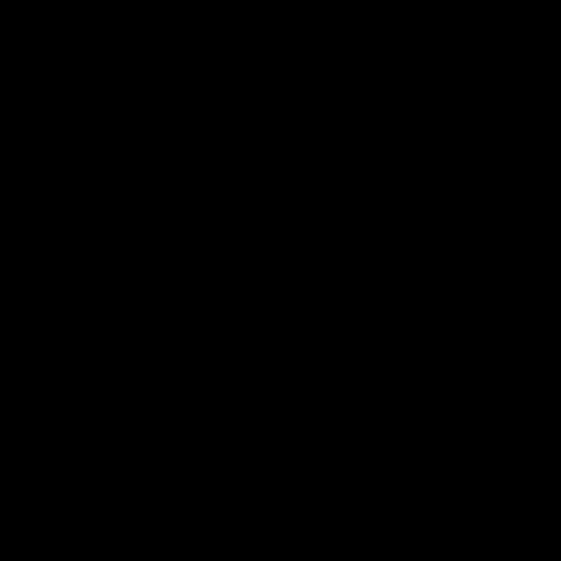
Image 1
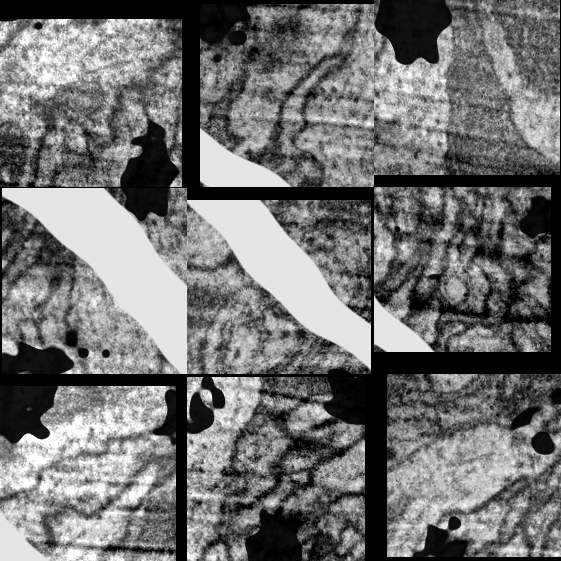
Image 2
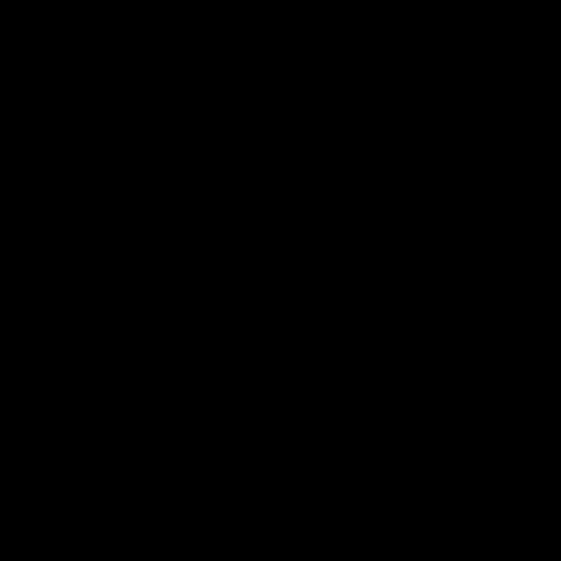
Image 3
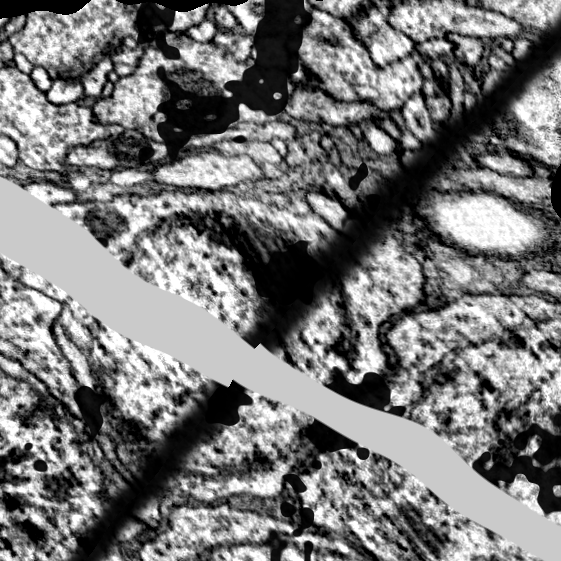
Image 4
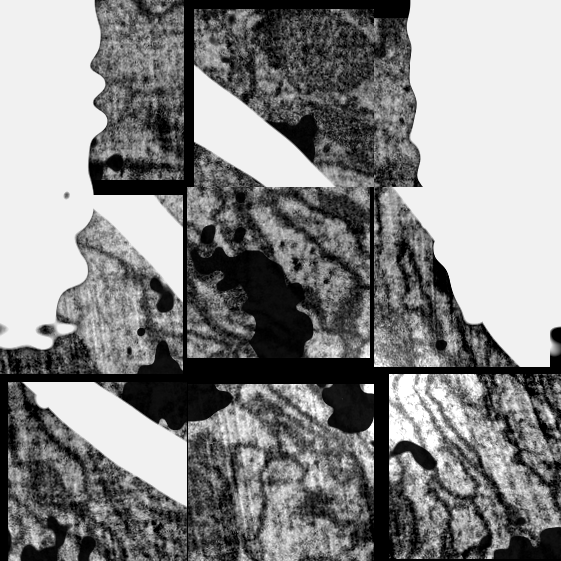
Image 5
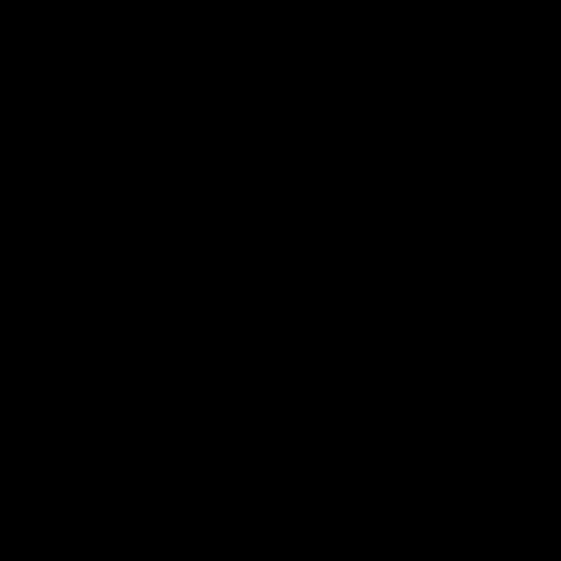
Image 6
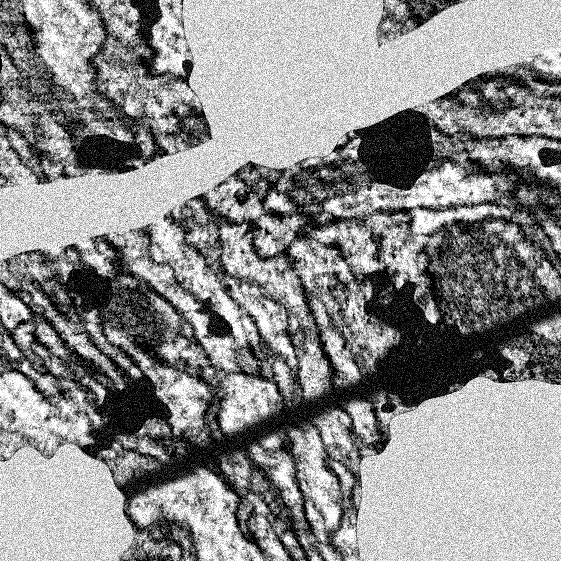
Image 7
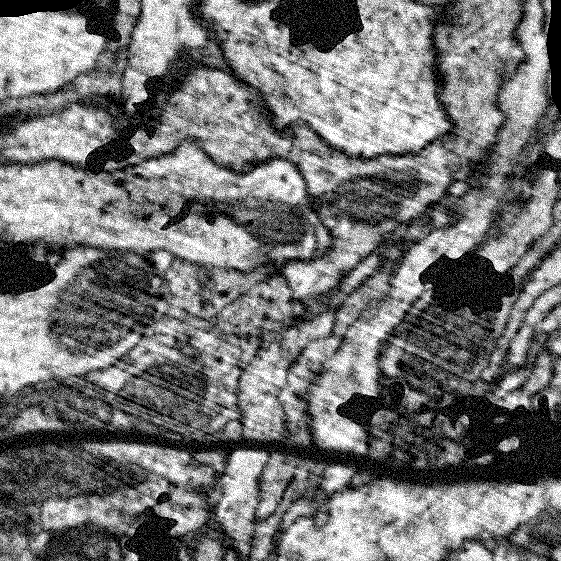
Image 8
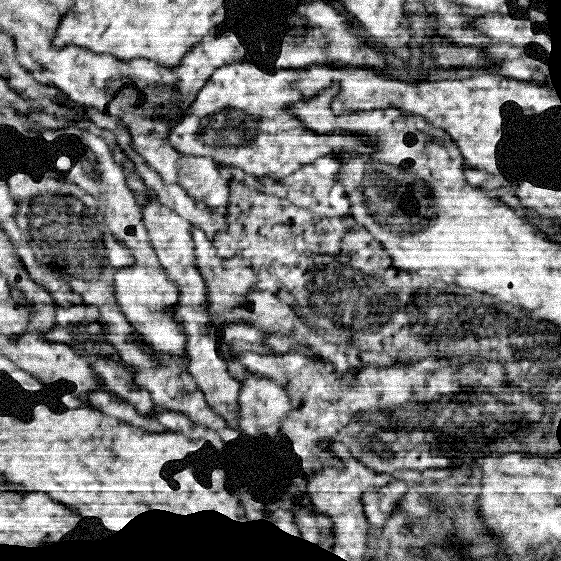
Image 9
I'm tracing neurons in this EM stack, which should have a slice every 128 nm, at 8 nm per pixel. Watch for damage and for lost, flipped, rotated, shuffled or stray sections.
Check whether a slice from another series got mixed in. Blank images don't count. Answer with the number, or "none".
4

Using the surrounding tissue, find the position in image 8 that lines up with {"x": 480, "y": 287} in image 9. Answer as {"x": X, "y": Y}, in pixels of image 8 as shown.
{"x": 35, "y": 382}

